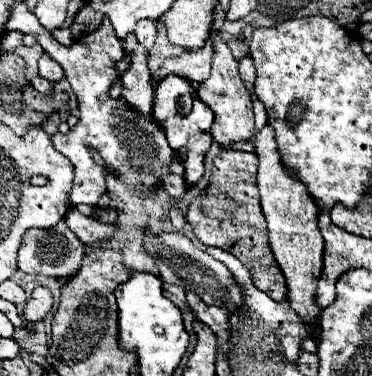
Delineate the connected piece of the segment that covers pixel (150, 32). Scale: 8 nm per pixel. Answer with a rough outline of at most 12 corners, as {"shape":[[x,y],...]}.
{"shape":[[140,20],[136,38],[152,48],[158,34],[158,20]]}

